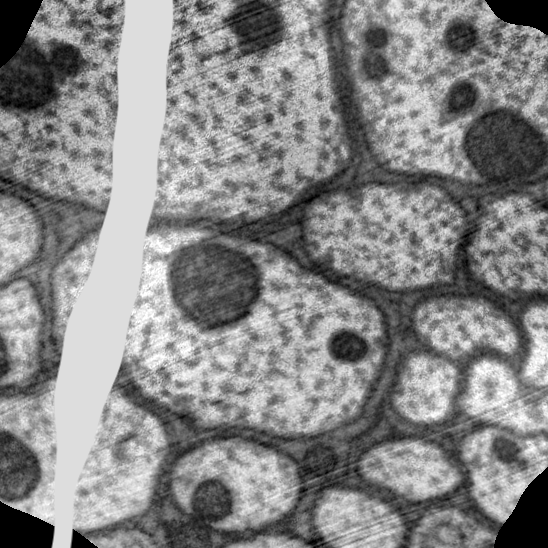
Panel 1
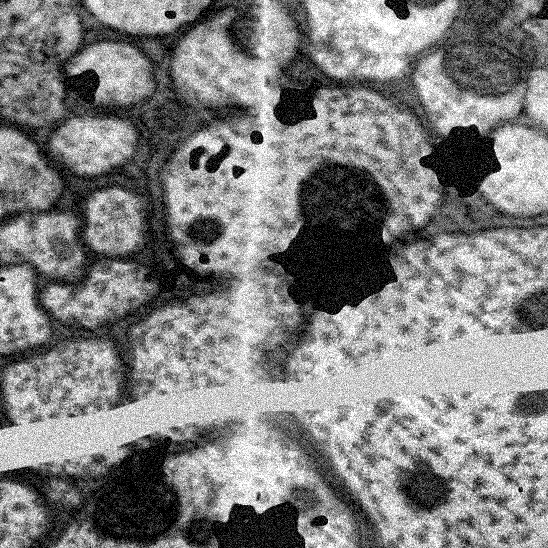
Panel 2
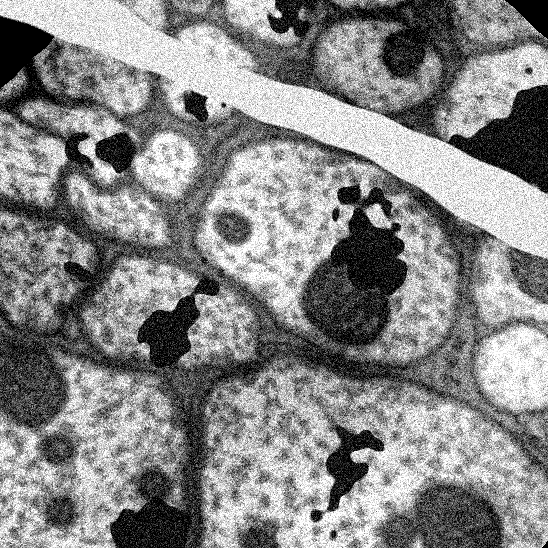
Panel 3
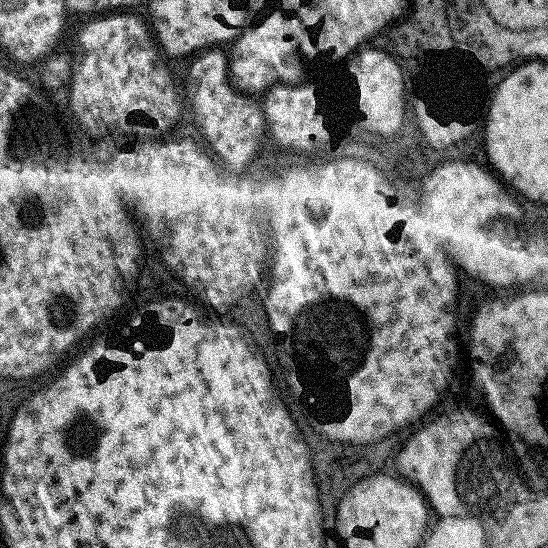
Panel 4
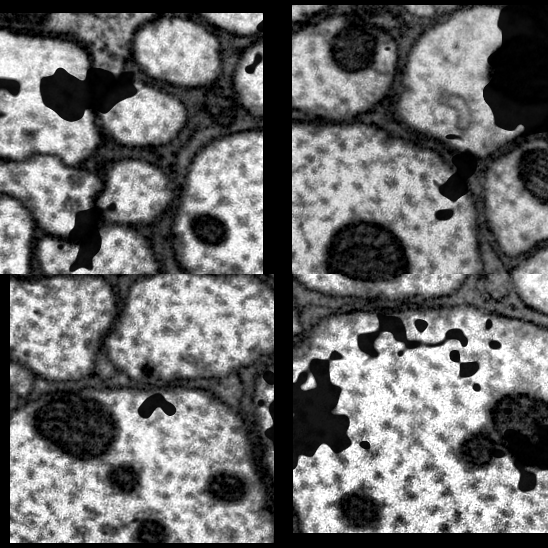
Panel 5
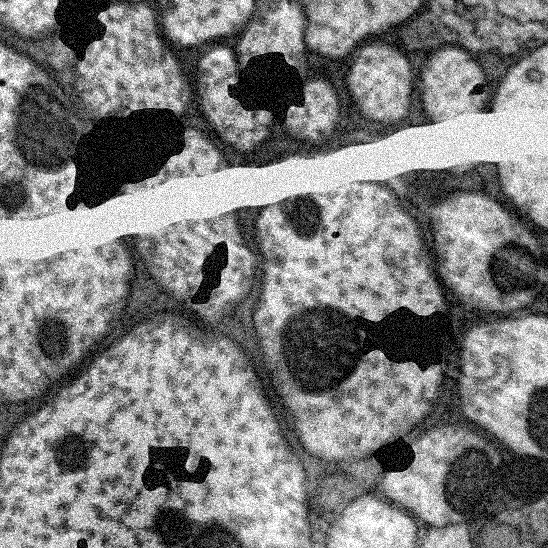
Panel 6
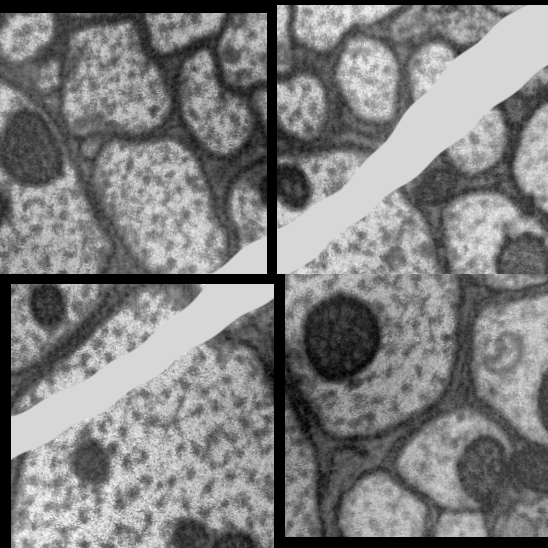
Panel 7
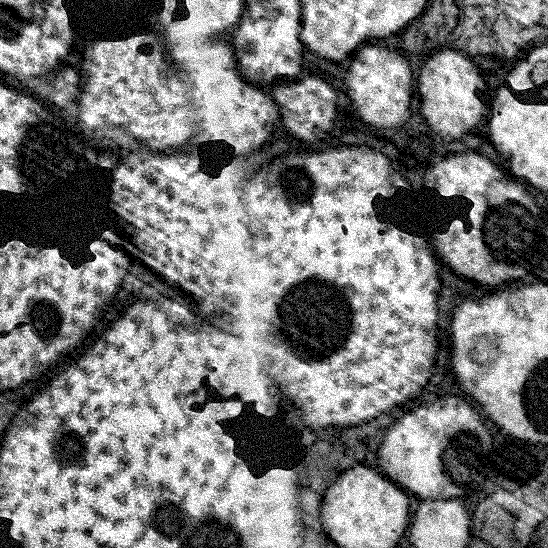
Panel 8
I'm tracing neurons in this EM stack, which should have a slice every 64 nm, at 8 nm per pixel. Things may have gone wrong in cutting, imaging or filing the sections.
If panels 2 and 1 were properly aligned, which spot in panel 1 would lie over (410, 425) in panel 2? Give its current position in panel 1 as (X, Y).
(242, 91)

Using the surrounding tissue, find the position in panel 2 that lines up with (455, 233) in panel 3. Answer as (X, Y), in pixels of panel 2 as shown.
(390, 90)

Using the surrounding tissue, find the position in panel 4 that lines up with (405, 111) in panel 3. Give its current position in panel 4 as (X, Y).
(474, 275)

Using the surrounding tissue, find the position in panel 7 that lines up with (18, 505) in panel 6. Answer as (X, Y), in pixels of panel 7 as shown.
(39, 519)

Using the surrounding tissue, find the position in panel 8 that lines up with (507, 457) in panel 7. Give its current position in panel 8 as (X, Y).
(489, 447)

